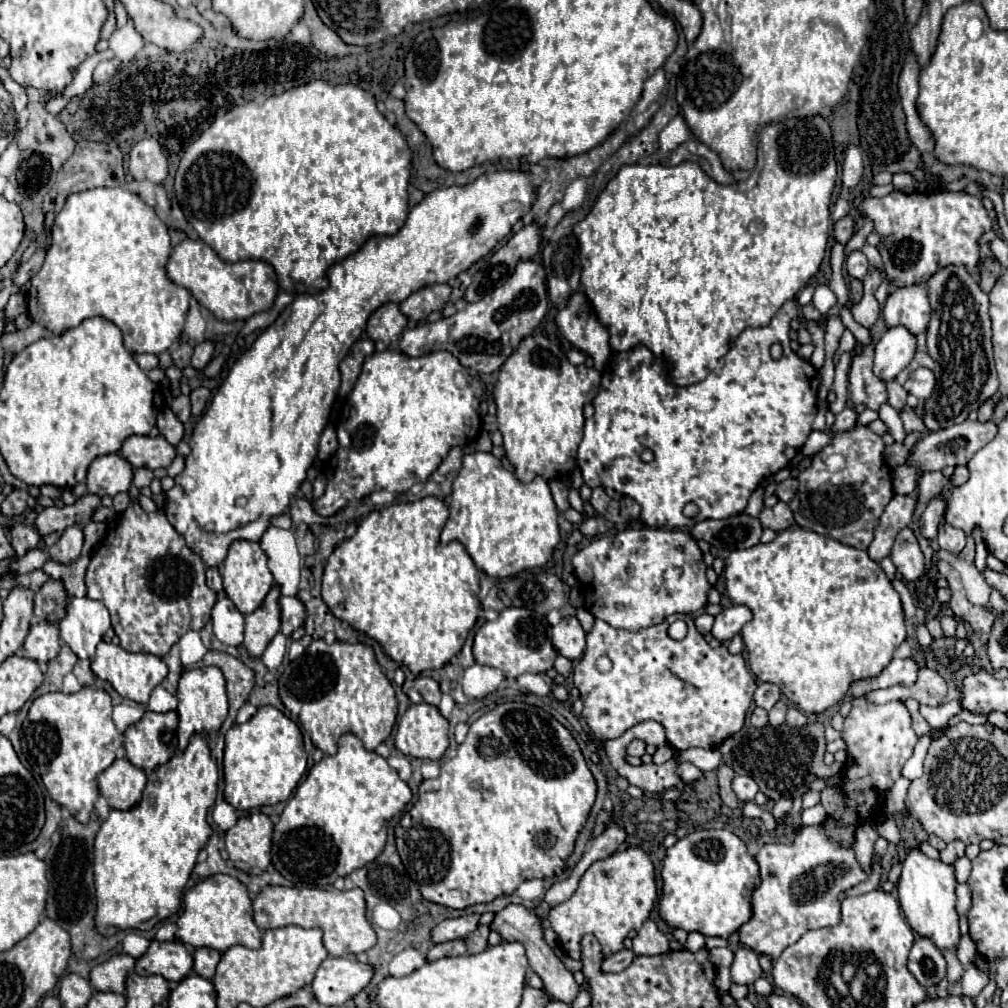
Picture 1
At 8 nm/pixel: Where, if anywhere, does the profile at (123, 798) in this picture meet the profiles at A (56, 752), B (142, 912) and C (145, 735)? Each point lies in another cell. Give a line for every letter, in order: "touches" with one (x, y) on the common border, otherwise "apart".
A: touches (100, 773)
B: touches (139, 799)
C: touches (134, 764)

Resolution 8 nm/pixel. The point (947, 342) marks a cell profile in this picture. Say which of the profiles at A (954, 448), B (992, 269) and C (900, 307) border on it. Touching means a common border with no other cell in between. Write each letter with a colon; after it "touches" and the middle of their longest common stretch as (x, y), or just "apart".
A: touches (948, 426)
B: touches (980, 288)
C: touches (929, 306)

